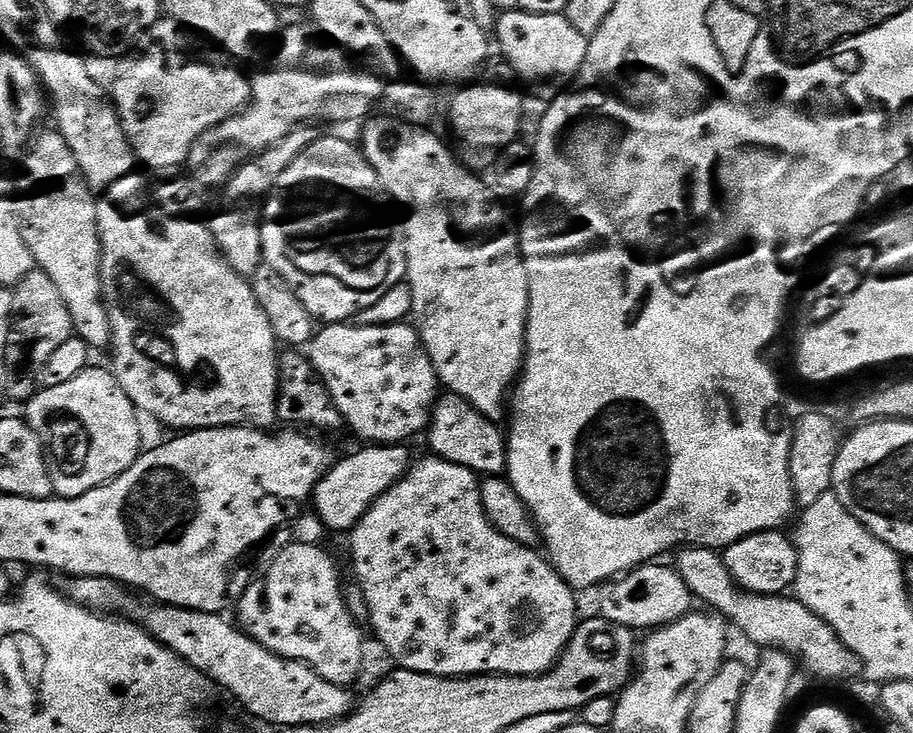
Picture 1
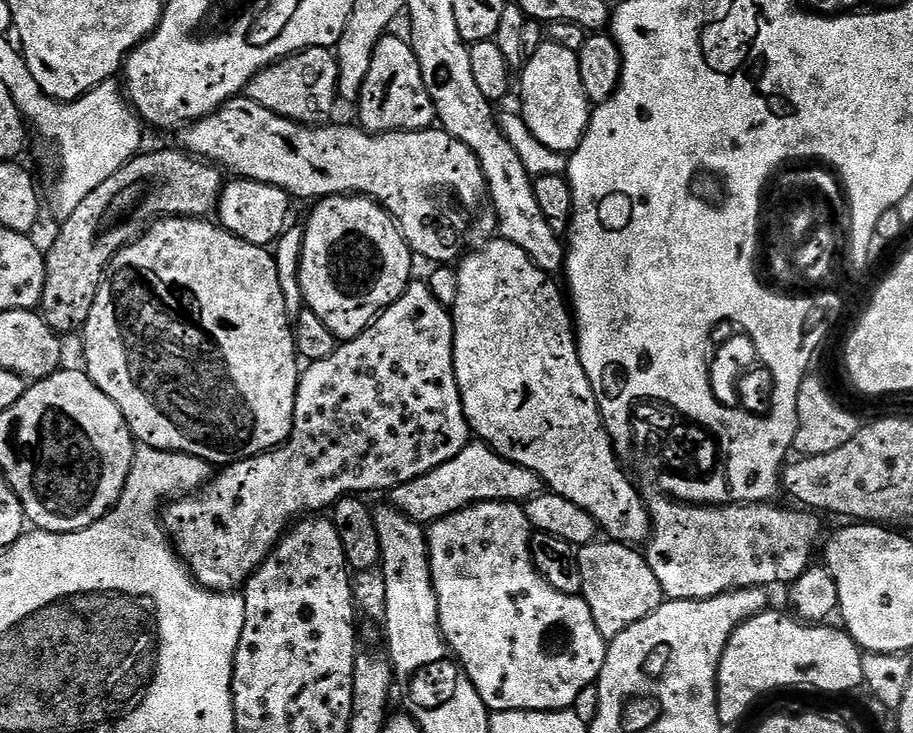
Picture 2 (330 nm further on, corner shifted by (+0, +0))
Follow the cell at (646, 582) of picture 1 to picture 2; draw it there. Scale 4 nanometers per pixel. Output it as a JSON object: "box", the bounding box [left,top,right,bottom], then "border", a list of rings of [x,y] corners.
{"box":[578,538,666,641],"border":[[[607,538],[597,539],[591,544],[585,544],[578,551],[578,566],[582,570],[582,595],[590,606],[590,614],[594,614],[594,626],[604,636],[605,640],[612,641],[622,630],[634,626],[634,622],[642,622],[658,606],[663,604],[666,597],[662,586],[658,586],[658,578],[654,578],[654,570],[650,570],[647,555],[640,556],[635,547],[626,544],[617,544]]]}

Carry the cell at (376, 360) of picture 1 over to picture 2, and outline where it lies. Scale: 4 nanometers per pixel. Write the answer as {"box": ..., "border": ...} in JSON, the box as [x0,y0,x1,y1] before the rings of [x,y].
{"box":[162,283,470,592],"border":[[[409,283],[408,289],[387,308],[383,314],[376,317],[372,324],[362,334],[358,334],[352,340],[343,341],[330,354],[330,358],[311,361],[301,371],[300,385],[296,391],[296,409],[294,410],[294,422],[292,434],[288,443],[264,452],[260,456],[251,456],[245,460],[236,460],[232,464],[225,464],[219,469],[220,472],[211,477],[203,488],[195,494],[184,494],[173,499],[163,509],[162,523],[164,531],[168,533],[172,541],[176,555],[188,566],[188,571],[196,579],[201,588],[210,592],[231,592],[243,589],[249,578],[259,570],[262,562],[268,557],[269,552],[280,543],[290,525],[301,514],[320,514],[323,510],[331,509],[333,504],[349,494],[368,494],[364,492],[384,492],[397,488],[402,482],[410,482],[438,466],[442,462],[450,462],[454,454],[462,451],[470,443],[470,429],[468,420],[464,417],[462,398],[458,390],[458,378],[453,374],[454,370],[454,326],[452,325],[452,313],[434,294],[428,289],[427,283]]]}

